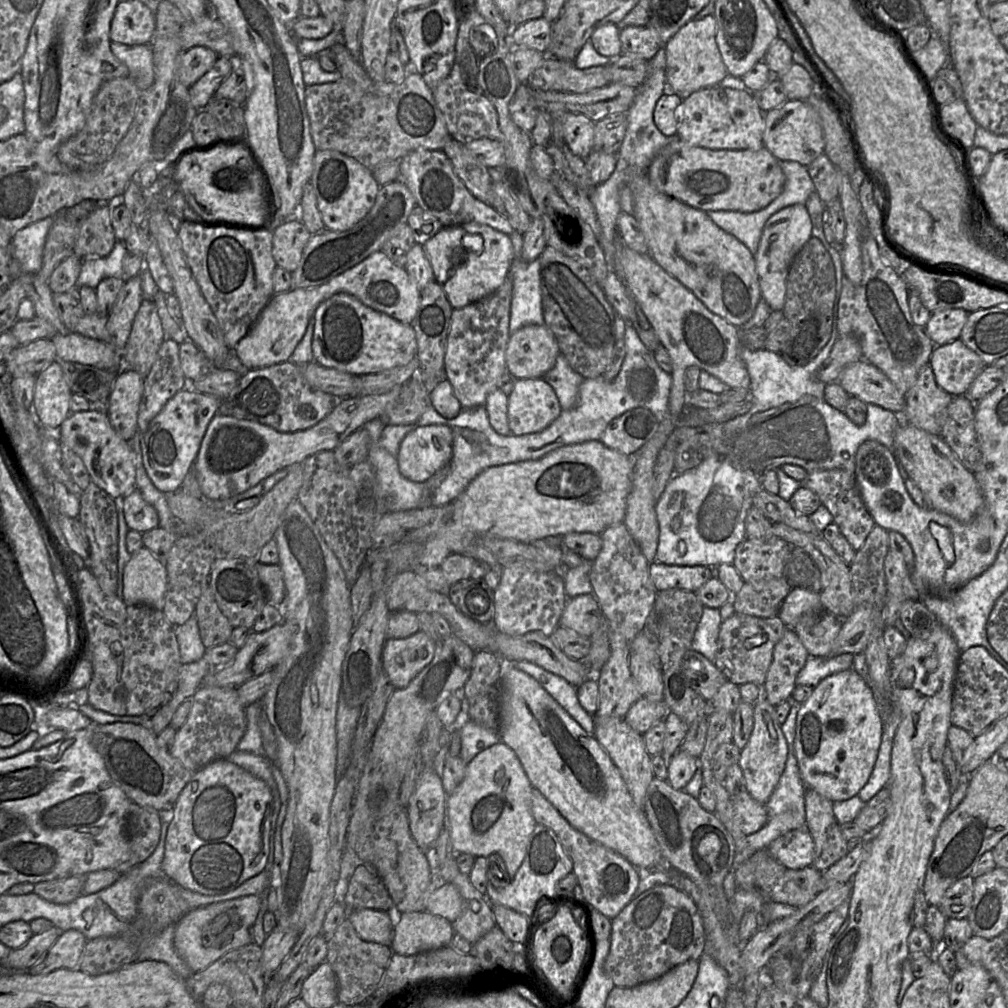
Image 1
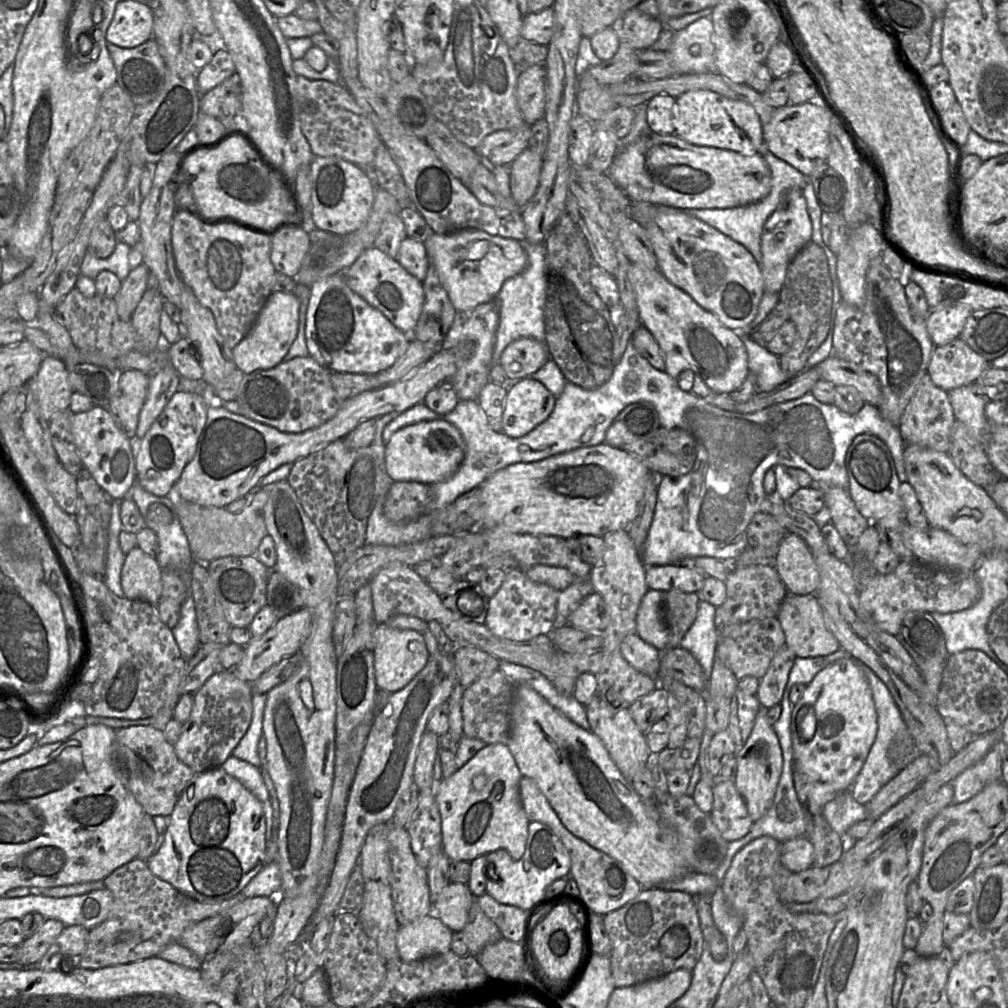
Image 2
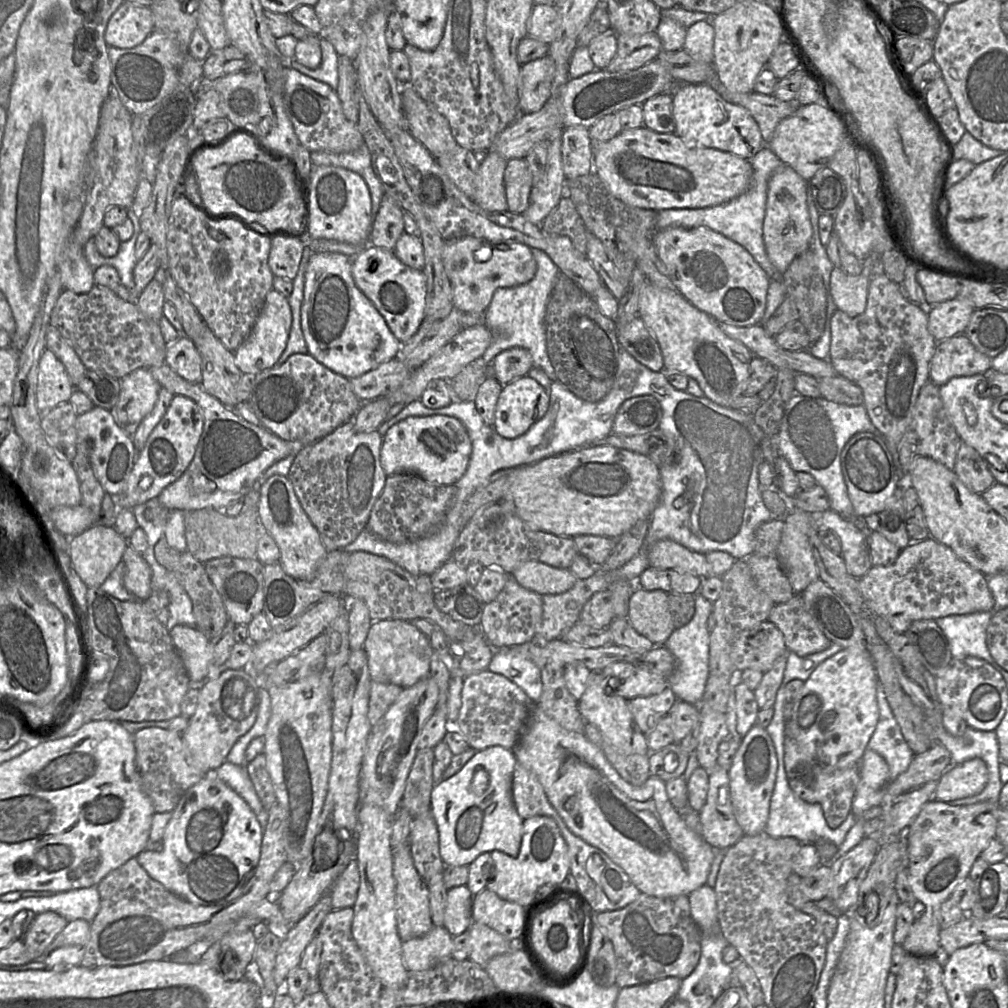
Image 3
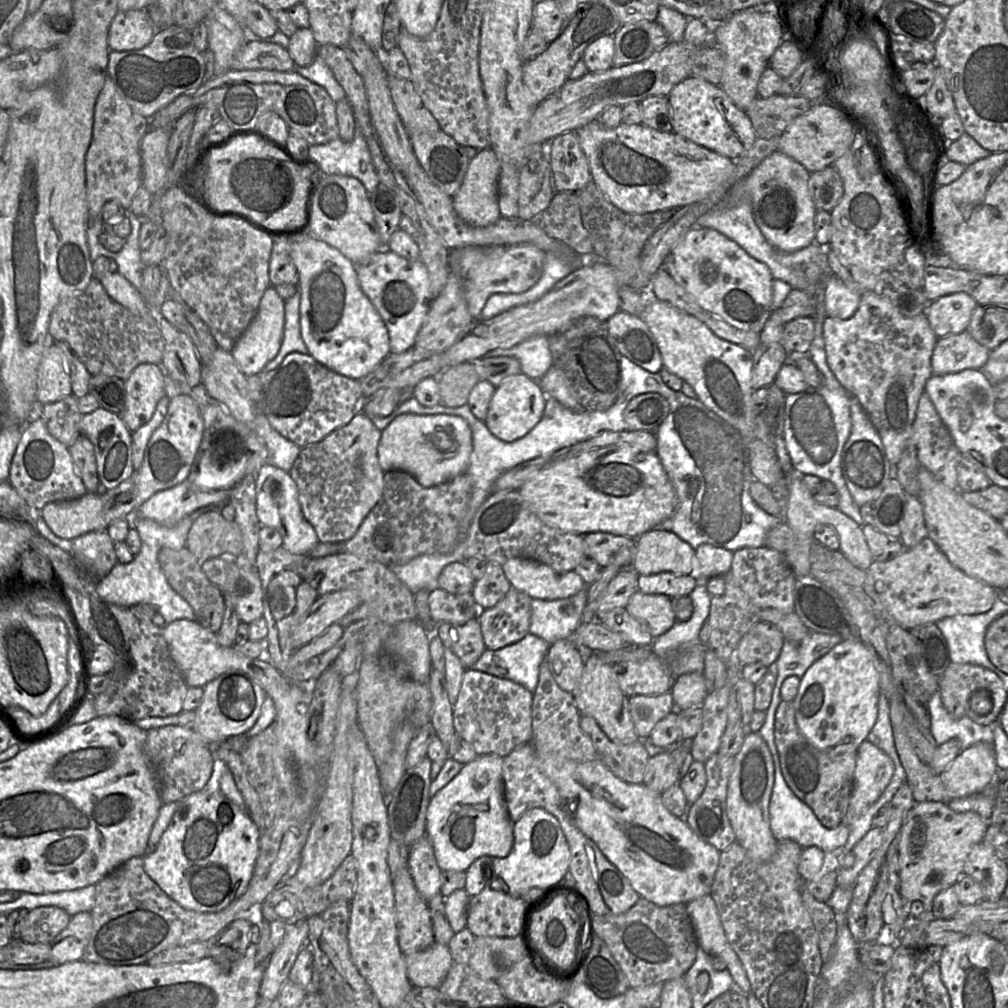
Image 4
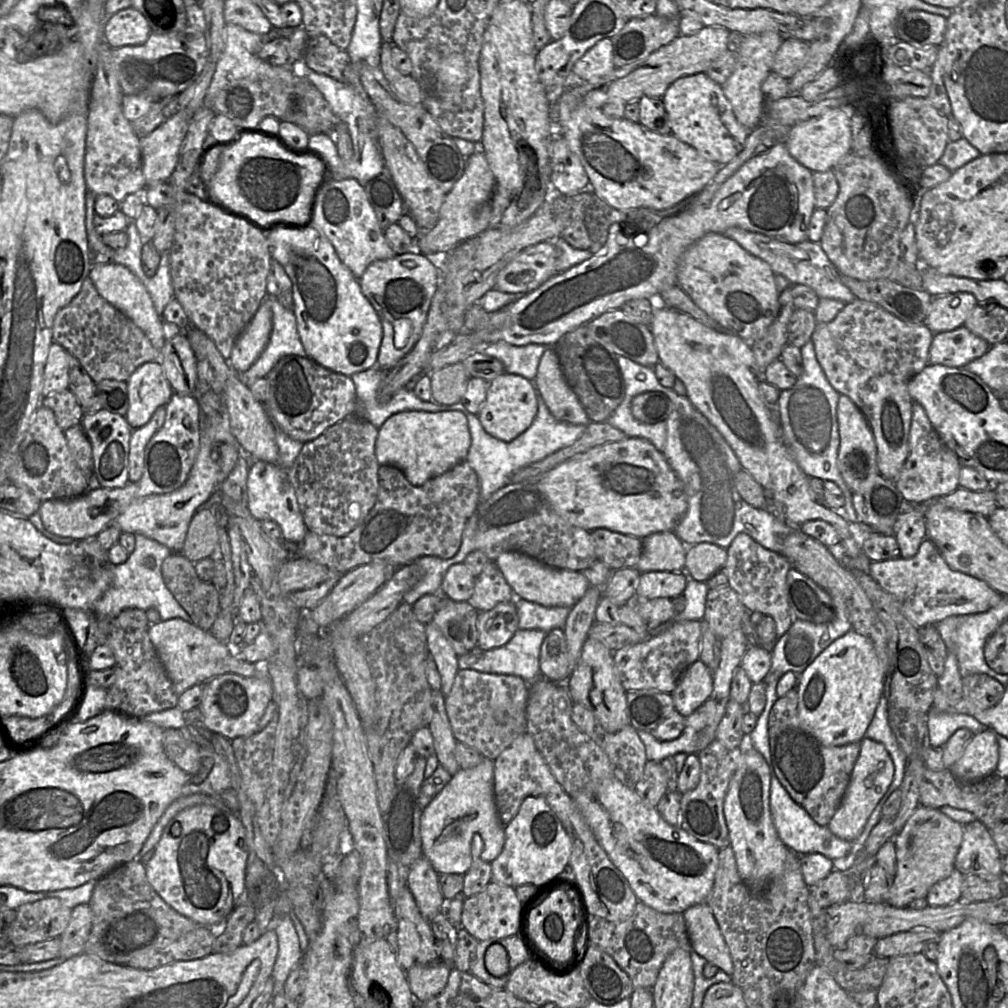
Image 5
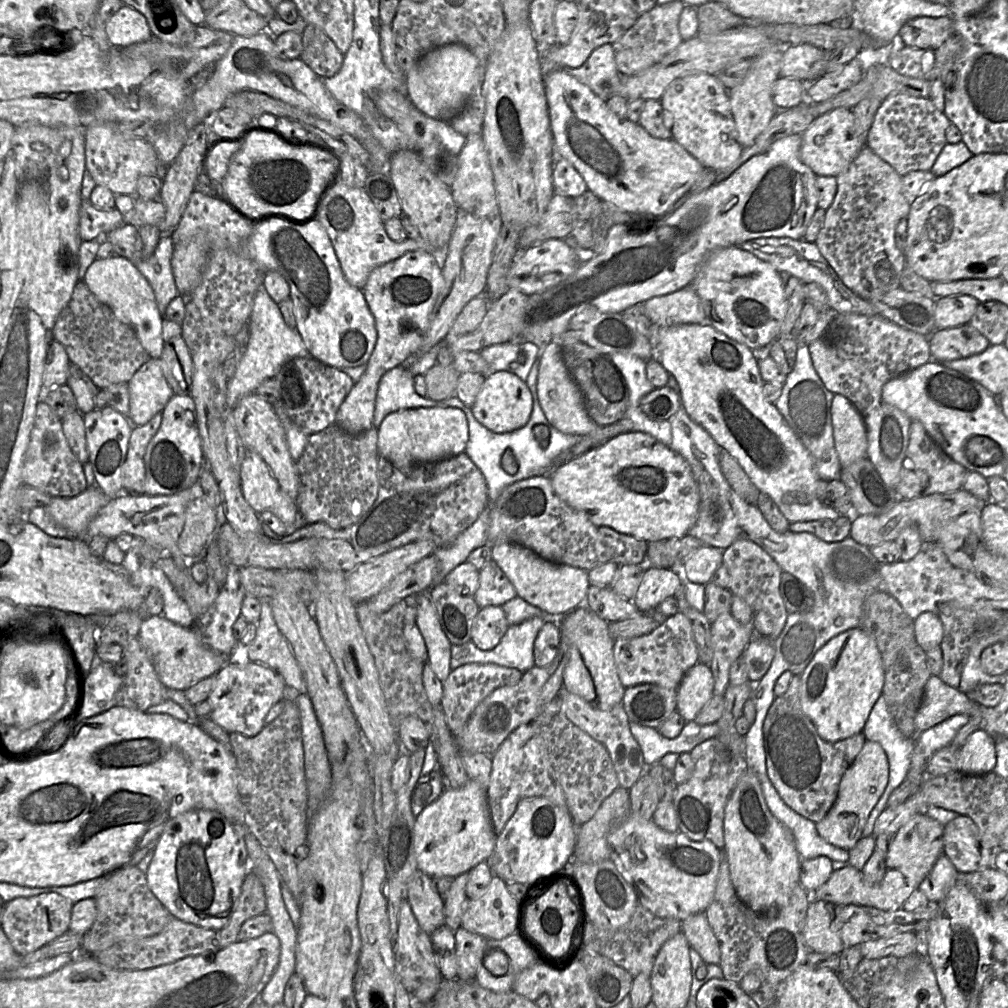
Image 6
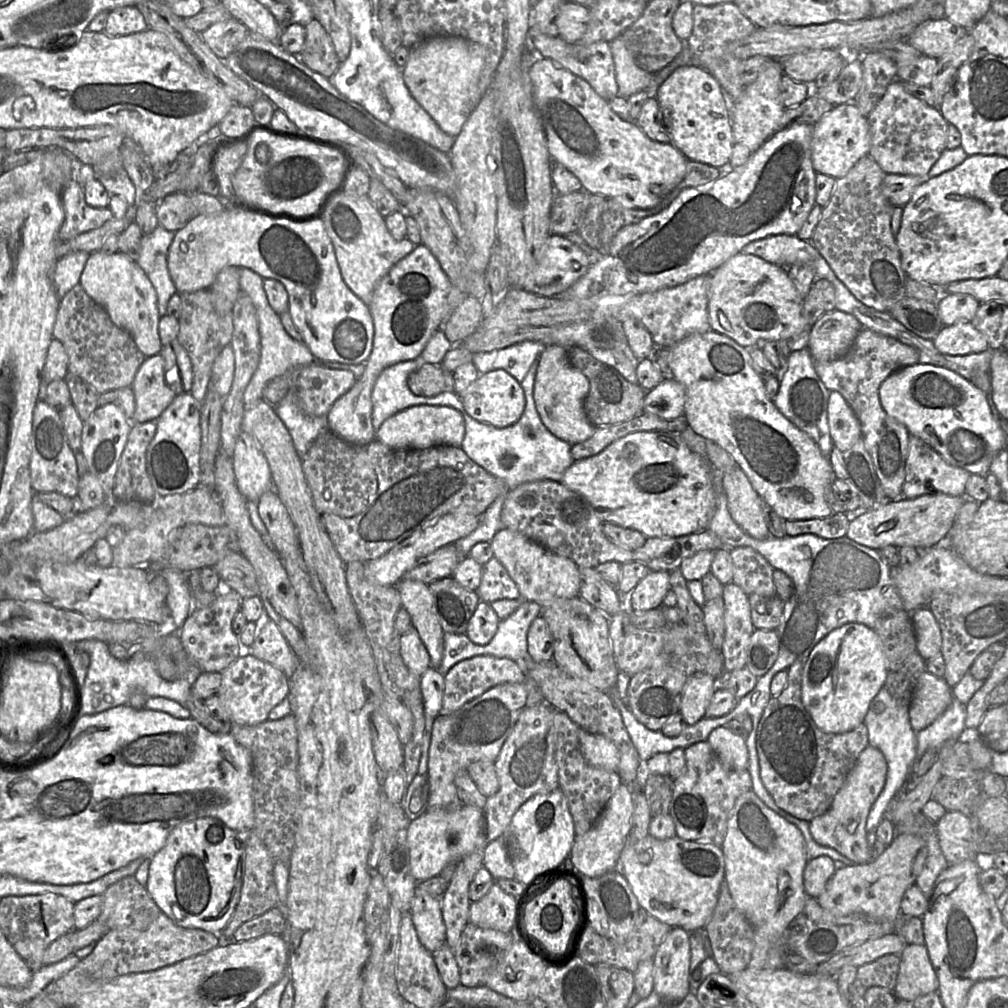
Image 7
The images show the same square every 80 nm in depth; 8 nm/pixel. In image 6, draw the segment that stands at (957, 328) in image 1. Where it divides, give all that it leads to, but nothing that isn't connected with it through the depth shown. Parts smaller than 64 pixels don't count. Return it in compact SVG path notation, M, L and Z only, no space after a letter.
M969 295L936 297L934 319L937 329L947 329L968 324L979 302Z

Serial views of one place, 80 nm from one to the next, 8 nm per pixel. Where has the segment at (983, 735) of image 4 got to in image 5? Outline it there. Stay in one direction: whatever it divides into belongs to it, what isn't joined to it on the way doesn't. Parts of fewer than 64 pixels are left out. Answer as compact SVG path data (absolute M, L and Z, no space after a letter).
M933 708L928 713L930 746L943 747L950 737L961 728L969 729L973 735L988 729L970 715L939 712Z

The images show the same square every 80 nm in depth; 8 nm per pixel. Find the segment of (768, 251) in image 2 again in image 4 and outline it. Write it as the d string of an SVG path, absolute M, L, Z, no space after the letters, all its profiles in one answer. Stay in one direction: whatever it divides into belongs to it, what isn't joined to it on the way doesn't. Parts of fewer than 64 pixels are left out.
M777 150L761 161L744 178L745 198L750 202L754 220L766 240L783 252L794 252L815 241L817 208L810 191L810 172L788 155Z

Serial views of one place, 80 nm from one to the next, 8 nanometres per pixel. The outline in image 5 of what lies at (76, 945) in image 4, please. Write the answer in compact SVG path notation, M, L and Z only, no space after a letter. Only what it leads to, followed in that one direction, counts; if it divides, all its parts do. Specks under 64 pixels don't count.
M89 903L72 909L71 919L60 938L60 957L67 960L84 952L92 927L92 910Z

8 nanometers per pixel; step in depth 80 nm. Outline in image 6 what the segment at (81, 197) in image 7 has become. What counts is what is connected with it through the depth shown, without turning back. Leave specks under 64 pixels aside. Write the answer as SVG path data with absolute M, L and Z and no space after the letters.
M82 199L79 213L79 237L82 241L101 243L107 234L122 224L124 217L117 209L99 210L90 201Z

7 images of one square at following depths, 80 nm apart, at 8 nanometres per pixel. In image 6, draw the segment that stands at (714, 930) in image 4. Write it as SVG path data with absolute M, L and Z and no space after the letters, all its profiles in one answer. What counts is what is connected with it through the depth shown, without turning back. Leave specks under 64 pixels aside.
M705 912L693 914L682 921L682 932L689 945L707 964L719 964L721 951L719 942L708 922Z

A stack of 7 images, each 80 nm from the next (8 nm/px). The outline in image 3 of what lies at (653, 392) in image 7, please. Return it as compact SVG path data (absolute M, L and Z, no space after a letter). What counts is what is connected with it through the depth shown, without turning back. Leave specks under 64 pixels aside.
M653 396L626 400L618 409L612 433L625 436L644 434L658 429L662 418L660 403Z

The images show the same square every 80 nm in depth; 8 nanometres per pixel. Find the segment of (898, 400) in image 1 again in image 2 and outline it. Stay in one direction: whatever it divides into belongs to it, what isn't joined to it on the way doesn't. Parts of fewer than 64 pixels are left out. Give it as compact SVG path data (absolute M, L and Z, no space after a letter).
M831 355L815 367L822 380L835 386L853 386L866 403L880 405L882 391L878 378L859 365Z

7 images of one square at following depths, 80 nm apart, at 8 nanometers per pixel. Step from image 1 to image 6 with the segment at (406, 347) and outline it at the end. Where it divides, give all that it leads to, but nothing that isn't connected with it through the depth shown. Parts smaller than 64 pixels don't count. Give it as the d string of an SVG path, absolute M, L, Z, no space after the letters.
M279 218L270 219L253 227L241 253L264 271L277 271L286 279L296 329L312 358L337 369L366 365L377 342L375 319L363 291L346 280L319 220L298 226Z

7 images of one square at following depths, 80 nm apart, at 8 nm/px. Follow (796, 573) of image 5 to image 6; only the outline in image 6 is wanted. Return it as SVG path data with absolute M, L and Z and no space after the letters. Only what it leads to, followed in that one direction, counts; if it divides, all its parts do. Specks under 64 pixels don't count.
M783 571L780 579L780 593L789 613L804 613L812 609L814 595L798 578Z

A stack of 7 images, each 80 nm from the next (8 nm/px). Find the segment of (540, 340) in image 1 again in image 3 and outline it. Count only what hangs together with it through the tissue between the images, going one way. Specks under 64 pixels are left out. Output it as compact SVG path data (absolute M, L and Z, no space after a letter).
M514 347L498 354L491 363L495 377L501 385L525 376L533 368L532 357L524 348Z

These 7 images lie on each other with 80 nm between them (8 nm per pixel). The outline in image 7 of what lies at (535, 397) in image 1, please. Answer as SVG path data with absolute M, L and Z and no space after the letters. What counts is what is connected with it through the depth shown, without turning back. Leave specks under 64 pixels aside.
M502 369L480 374L459 397L471 418L496 428L506 428L517 423L525 407L524 391L520 383Z

